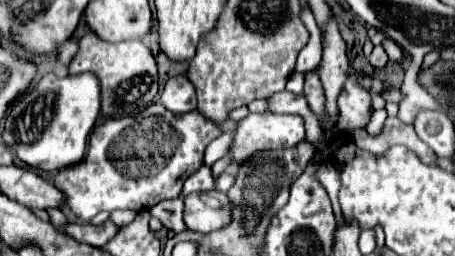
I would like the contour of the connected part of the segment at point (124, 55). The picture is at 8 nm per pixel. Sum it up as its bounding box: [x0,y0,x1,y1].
[70,32,158,116]

